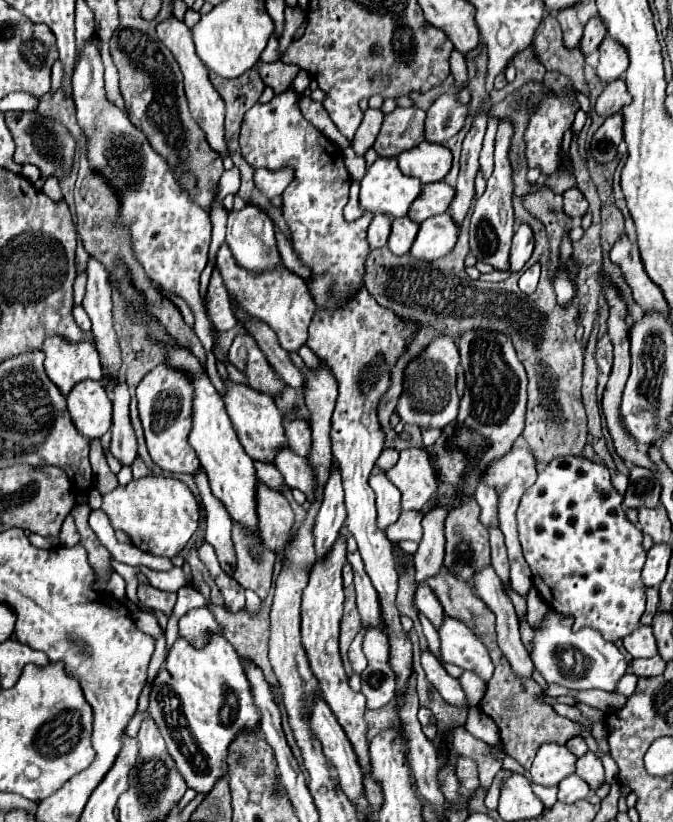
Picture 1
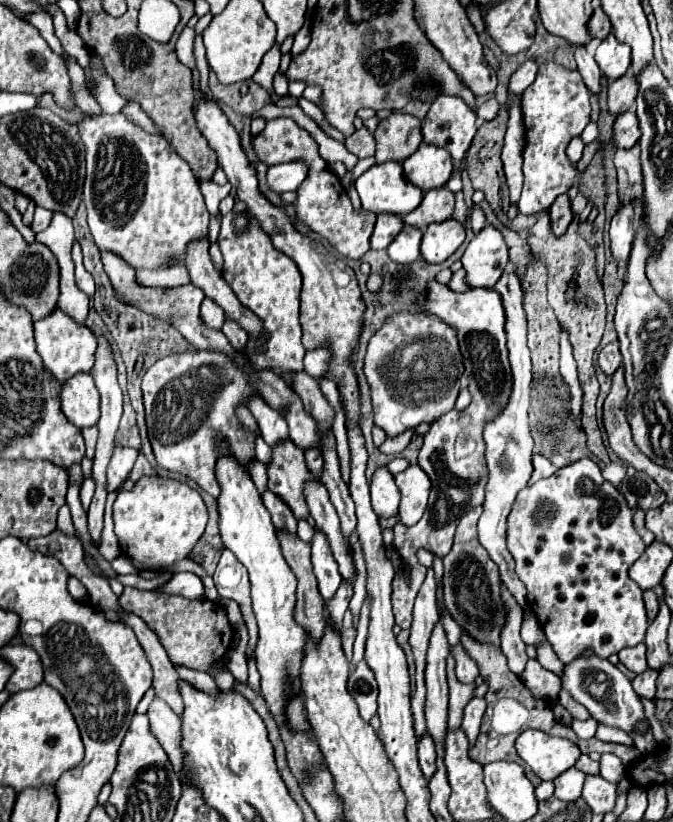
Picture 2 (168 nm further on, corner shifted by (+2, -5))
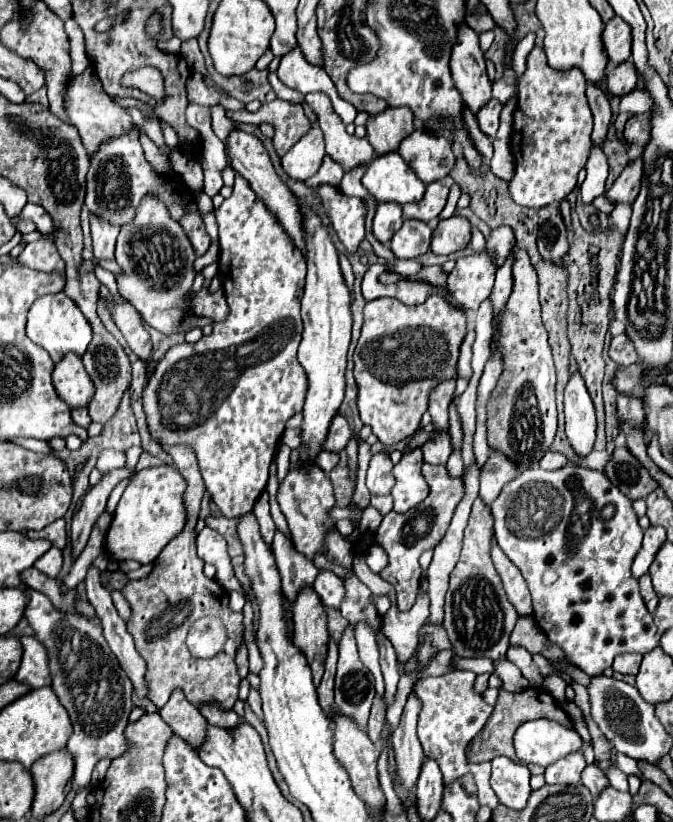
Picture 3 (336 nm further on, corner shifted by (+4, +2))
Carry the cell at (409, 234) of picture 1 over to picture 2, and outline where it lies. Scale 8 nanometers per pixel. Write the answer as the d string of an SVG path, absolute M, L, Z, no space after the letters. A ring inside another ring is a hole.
M407 223L403 225L401 233L393 239L393 243L387 247L387 253L391 257L391 261L395 263L411 263L415 259L419 259L419 243L421 243L421 229L409 227Z

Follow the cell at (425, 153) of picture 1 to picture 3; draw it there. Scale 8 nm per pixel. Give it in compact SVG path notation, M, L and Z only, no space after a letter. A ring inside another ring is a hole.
M423 126L415 128L397 150L403 160L415 170L423 184L431 184L435 180L443 180L455 166L455 154L451 150L451 142L435 134Z

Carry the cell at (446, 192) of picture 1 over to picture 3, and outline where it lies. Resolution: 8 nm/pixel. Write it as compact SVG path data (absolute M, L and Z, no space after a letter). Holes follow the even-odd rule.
M431 182L425 190L425 196L421 202L415 204L405 204L403 206L403 216L407 218L417 218L423 222L435 222L439 212L445 208L449 194L449 186L445 182Z

